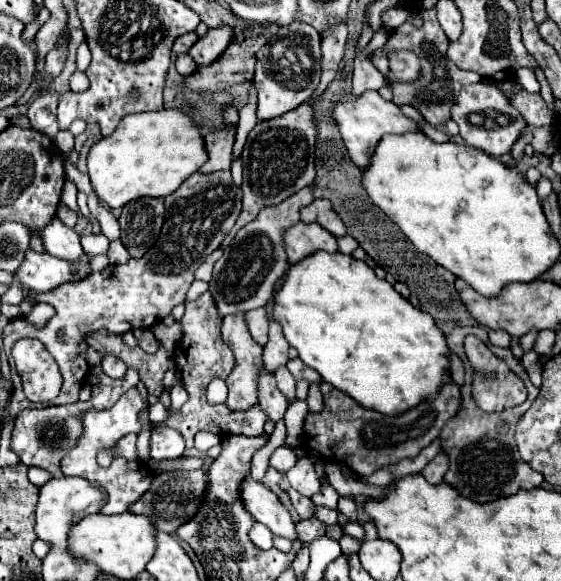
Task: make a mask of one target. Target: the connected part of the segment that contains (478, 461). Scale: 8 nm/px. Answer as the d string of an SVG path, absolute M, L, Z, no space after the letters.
M480 325L478 327L460 327L460 329L454 329L450 335L448 335L448 347L452 353L456 353L464 365L466 365L466 355L464 355L464 337L466 335L476 335L480 337L492 351L494 355L498 355L518 377L524 377L524 382L527 386L528 396L526 401L514 409L506 409L502 413L486 413L482 411L474 399L472 399L472 379L468 379L466 375L466 383L462 387L462 413L460 415L454 415L442 429L440 433L440 445L442 445L442 451L448 455L450 459L450 467L444 475L444 483L448 483L450 487L454 487L462 497L468 497L472 501L478 501L478 503L488 503L488 501L494 501L494 499L500 499L500 497L510 497L510 495L516 495L520 489L536 489L542 485L544 477L540 477L540 473L532 471L528 463L520 461L518 459L518 447L516 447L516 441L514 438L514 431L516 429L520 417L528 411L532 402L539 394L539 389L536 389L528 377L528 373L524 371L524 367L520 365L520 361L514 359L512 351L510 349L500 349L500 347L494 347L490 345L488 341L488 331L482 329Z

